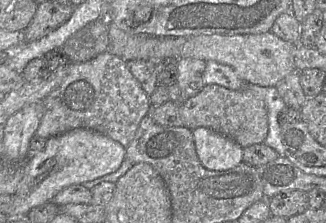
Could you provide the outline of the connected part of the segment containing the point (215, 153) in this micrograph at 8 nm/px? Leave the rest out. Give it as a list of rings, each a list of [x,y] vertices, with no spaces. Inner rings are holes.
[[[205,127],[192,132],[196,153],[206,169],[225,171],[243,162],[243,148],[232,139]]]

